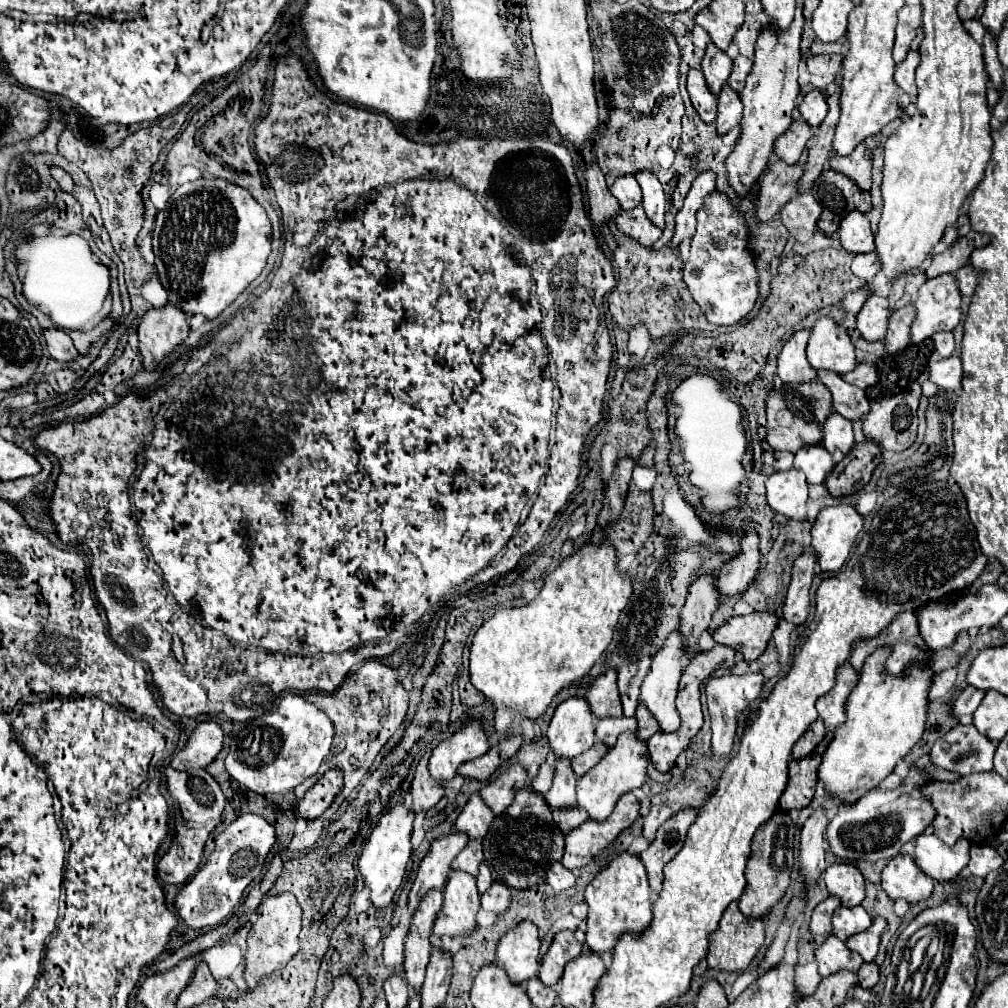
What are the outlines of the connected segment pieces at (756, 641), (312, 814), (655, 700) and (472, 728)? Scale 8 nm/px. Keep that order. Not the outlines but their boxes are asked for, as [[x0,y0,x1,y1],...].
[[712,612,780,662],[294,768,342,820],[640,630,686,732],[430,718,490,780]]

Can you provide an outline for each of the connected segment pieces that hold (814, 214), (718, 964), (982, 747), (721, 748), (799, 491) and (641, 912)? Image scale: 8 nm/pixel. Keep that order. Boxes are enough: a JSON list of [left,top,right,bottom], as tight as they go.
[[780,192,822,242],[706,902,764,972],[930,724,996,776],[706,674,764,756],[766,470,808,520],[586,852,652,954]]

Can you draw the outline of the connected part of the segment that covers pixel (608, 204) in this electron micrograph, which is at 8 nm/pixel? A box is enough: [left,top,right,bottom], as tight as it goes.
[586,162,620,226]

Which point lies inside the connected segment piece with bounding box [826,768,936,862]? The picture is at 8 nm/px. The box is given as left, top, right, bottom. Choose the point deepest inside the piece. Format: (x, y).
(880, 823)

